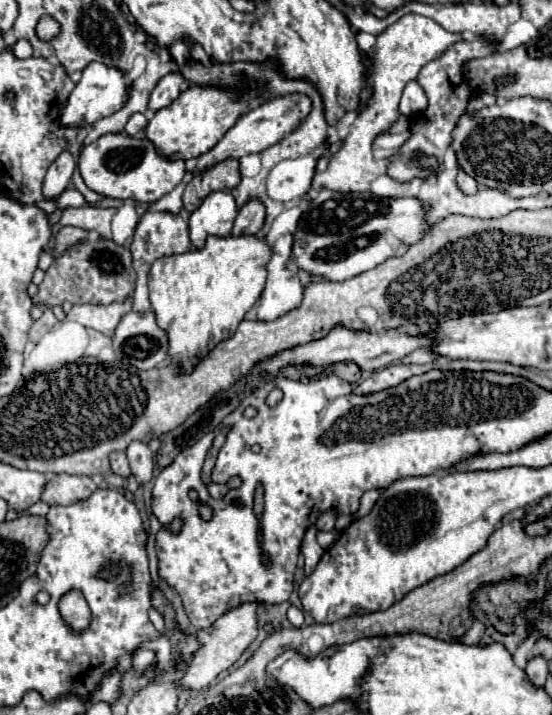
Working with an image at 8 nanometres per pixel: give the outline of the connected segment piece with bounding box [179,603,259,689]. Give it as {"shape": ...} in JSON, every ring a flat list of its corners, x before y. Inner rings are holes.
{"shape":[[243,603,243,605,223,613,209,629,197,631,197,637,201,639,203,647,187,663,187,673,179,681,179,685,185,687,185,689,209,687,217,679,217,675,221,671,229,669,243,655,243,651,257,639,257,631,259,631,259,627,257,627,257,607,255,607,255,603]]}

